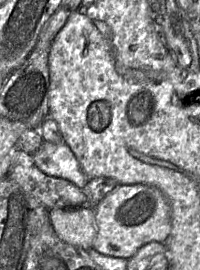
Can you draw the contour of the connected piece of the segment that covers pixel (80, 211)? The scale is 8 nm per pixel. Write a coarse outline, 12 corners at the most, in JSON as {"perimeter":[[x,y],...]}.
{"perimeter":[[89,205],[49,210],[58,237],[89,250],[97,234]]}

